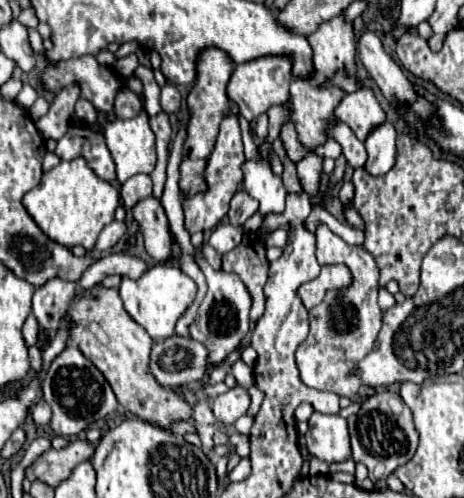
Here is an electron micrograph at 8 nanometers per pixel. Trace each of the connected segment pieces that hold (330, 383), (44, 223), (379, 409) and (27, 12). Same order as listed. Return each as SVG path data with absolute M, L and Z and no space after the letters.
M326 224L316 228L316 258L320 264L346 264L354 276L354 282L344 292L328 292L324 302L310 310L310 334L294 354L296 366L300 380L306 386L336 392L338 396L354 400L360 388L360 378L352 372L372 350L382 326L382 310L378 306L378 266L368 250L346 244Z
M86 160L60 162L50 172L44 172L42 182L24 196L24 206L38 228L54 242L74 248L84 246L90 252L96 244L100 230L114 220L118 206L118 192L106 180L100 180L86 164Z
M382 390L370 396L358 414L348 418L350 426L350 440L352 440L352 458L356 462L366 464L370 472L370 480L378 482L384 480L392 470L406 464L418 446L418 432L412 422L412 412L404 404L398 392Z
M28 6L28 8L20 10L20 14L18 14L18 20L20 20L24 26L28 26L28 28L36 28L36 26L38 26L38 18L36 18L36 14L34 14L32 10L34 10L34 8Z

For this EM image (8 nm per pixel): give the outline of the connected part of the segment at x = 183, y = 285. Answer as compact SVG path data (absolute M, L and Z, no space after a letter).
M154 264L138 280L128 276L122 278L118 288L126 312L156 340L162 342L174 334L174 326L184 310L196 298L196 282L184 274L176 264Z

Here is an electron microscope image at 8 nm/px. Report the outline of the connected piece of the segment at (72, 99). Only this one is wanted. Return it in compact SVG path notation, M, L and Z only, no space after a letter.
M74 84L54 96L54 102L52 102L48 114L36 122L36 128L44 138L58 140L60 136L64 136L64 132L68 130L70 118L74 114L74 104L78 100L78 92L80 92L80 88Z

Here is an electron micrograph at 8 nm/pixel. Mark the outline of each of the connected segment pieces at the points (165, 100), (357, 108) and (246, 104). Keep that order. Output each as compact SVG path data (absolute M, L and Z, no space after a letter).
M166 84L160 92L160 104L162 104L162 110L166 114L176 114L180 110L180 102L182 102L182 96L178 92L178 88L174 84Z
M360 88L360 92L344 96L336 108L336 118L348 124L358 140L366 140L368 134L386 120L384 110L370 88Z
M264 56L264 60L250 60L248 64L234 66L230 82L226 86L228 98L238 106L240 114L248 120L260 116L270 106L288 100L288 60L276 60L276 56Z

